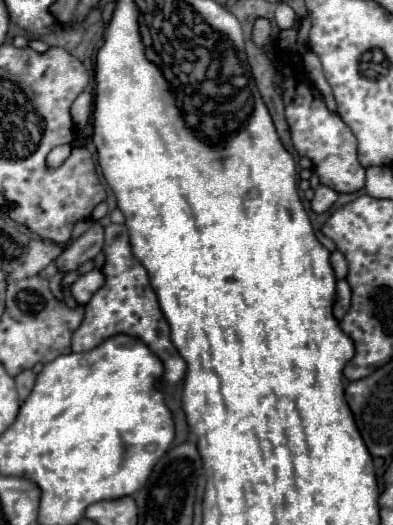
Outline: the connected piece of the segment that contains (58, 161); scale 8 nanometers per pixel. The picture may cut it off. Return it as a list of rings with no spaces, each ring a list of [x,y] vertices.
[[[60,145],[60,147],[54,147],[48,155],[48,165],[50,167],[58,167],[64,163],[64,159],[70,155],[70,145]]]

